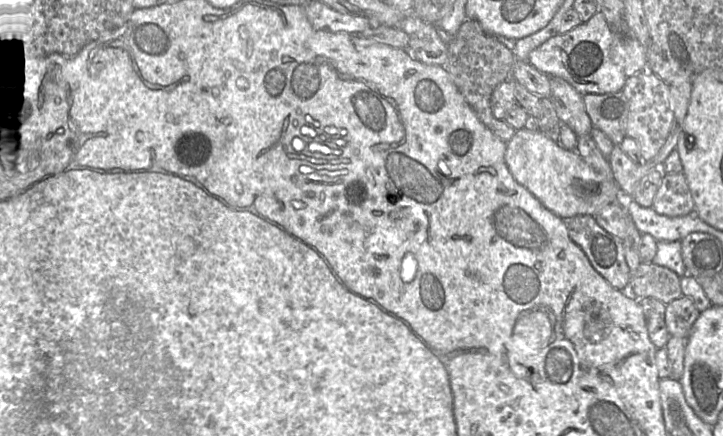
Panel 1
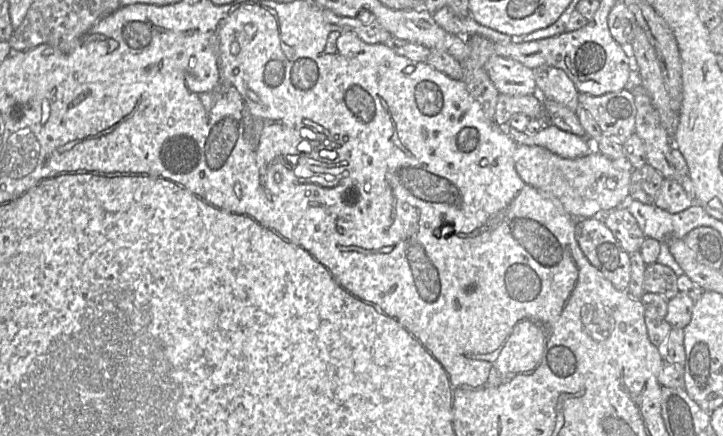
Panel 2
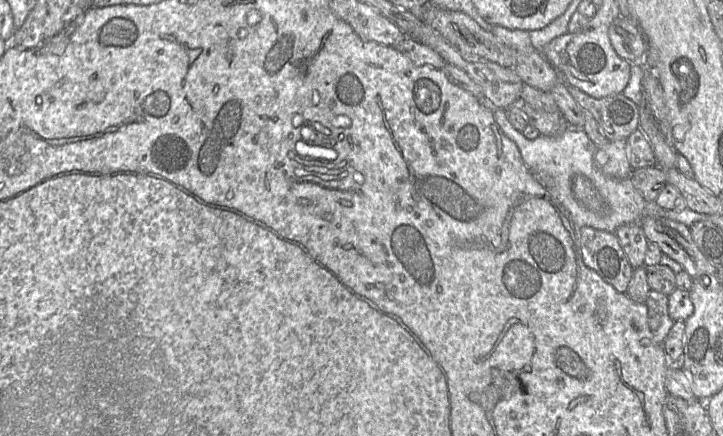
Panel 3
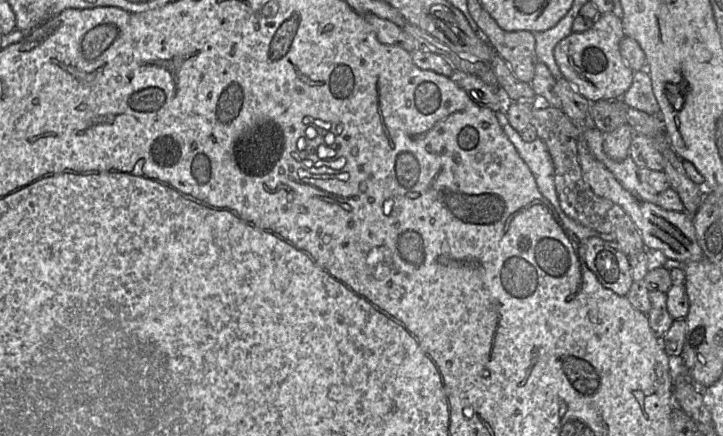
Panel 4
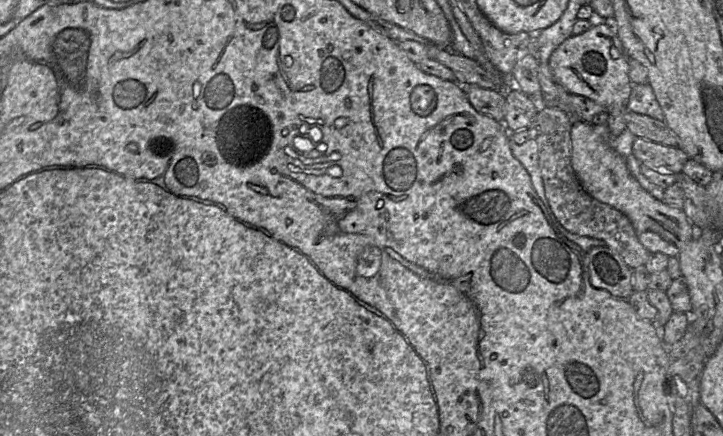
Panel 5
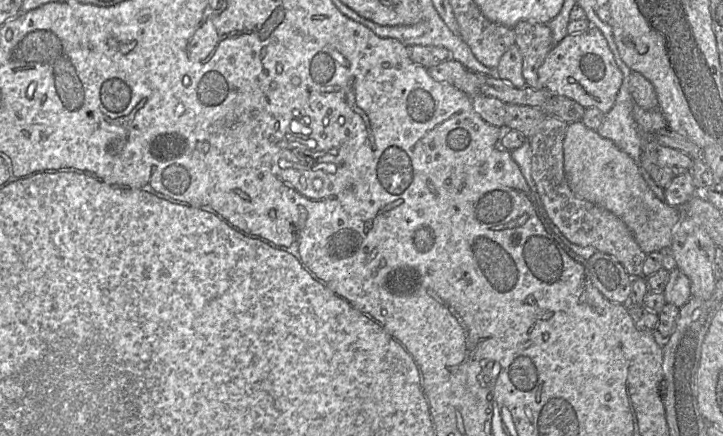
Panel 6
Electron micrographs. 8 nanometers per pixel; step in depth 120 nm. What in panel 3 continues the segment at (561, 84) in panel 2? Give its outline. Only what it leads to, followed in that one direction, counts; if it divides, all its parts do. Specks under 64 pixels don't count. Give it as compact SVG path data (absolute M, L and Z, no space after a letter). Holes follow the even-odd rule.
M493 26L491 33L517 54L517 63L513 68L524 84L533 86L544 92L550 92L560 80L560 73L537 51L530 40L529 31L507 29L502 26Z

